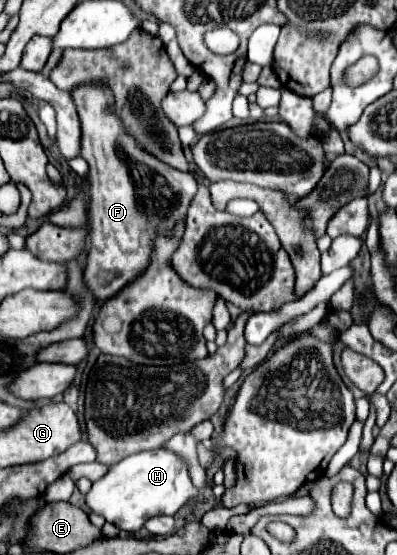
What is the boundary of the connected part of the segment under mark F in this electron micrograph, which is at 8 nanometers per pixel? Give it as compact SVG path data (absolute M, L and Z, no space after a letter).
M82 85L72 91L72 99L78 107L78 115L82 121L82 157L90 165L88 173L88 185L90 185L90 253L88 253L88 265L86 265L86 283L94 291L94 295L100 301L110 299L112 295L118 295L128 283L132 283L136 277L140 277L146 267L150 265L152 253L154 253L154 241L158 235L172 237L172 231L178 223L186 219L188 207L198 191L198 183L192 173L176 171L174 167L168 167L166 163L160 163L150 153L142 151L140 145L124 133L120 119L112 115L112 93L106 87L96 85Z

